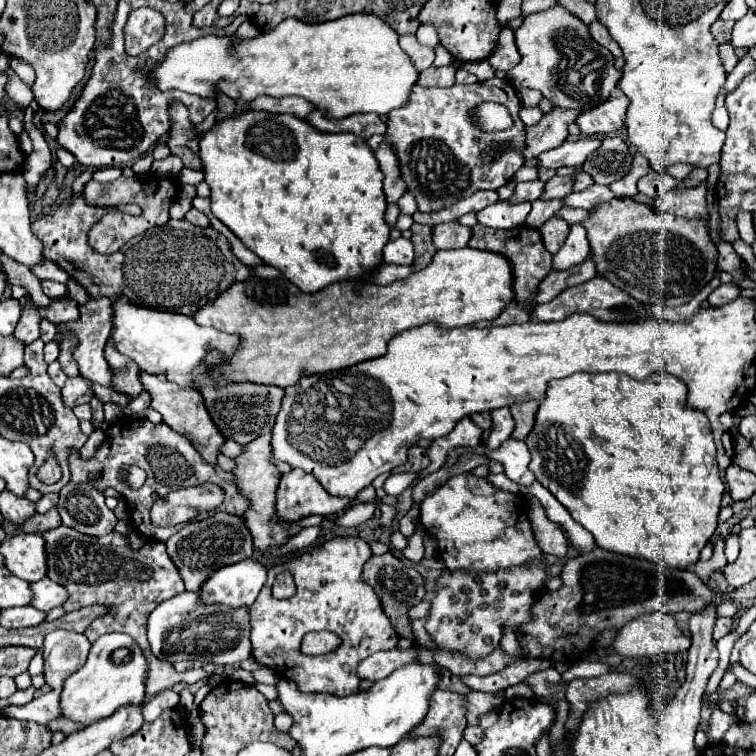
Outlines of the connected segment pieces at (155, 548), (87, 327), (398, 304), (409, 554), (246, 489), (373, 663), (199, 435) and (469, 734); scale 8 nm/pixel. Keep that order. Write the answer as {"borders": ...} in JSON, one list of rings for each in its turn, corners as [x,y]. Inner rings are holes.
{"borders":[[[[57,526],[55,530],[45,530],[43,540],[47,542],[47,578],[55,580],[57,584],[65,586],[69,592],[67,602],[63,608],[67,612],[81,610],[89,604],[103,604],[109,610],[105,616],[97,618],[87,630],[85,636],[89,642],[95,642],[103,632],[123,632],[129,634],[143,650],[143,656],[147,658],[147,680],[151,684],[147,686],[147,696],[153,698],[161,690],[173,688],[179,682],[193,684],[195,674],[193,670],[179,674],[173,664],[155,660],[153,652],[149,650],[147,642],[147,616],[159,606],[163,600],[169,600],[181,592],[185,592],[183,578],[179,576],[179,570],[173,566],[165,544],[147,540],[145,546],[137,552],[129,548],[127,536],[111,532],[101,538],[91,538],[87,534],[79,534],[67,526]],[[113,620],[113,624],[111,624]]],[[[89,296],[87,302],[91,302],[91,308],[89,308],[89,304],[79,306],[79,320],[55,324],[57,326],[57,338],[55,340],[57,340],[57,344],[61,344],[63,334],[67,334],[67,332],[73,334],[77,338],[77,346],[75,346],[73,358],[79,364],[79,372],[85,378],[89,378],[89,380],[93,380],[97,384],[111,386],[113,374],[111,374],[111,368],[109,368],[107,360],[103,358],[103,348],[105,348],[105,344],[109,340],[109,334],[111,334],[111,328],[113,328],[113,324],[111,324],[111,300],[107,296],[103,296],[103,298],[91,298]]],[[[459,248],[459,250],[439,250],[433,256],[433,262],[425,270],[413,272],[405,280],[397,280],[391,286],[365,286],[361,282],[339,282],[325,288],[319,294],[305,294],[291,282],[283,278],[275,280],[259,280],[247,278],[245,282],[237,282],[229,286],[223,294],[219,294],[213,302],[195,310],[191,318],[199,326],[211,326],[219,332],[227,332],[239,336],[241,344],[231,358],[227,358],[219,350],[209,350],[205,358],[205,366],[211,370],[213,378],[225,378],[225,382],[253,382],[253,384],[269,384],[287,388],[293,386],[301,376],[323,374],[333,370],[343,370],[353,364],[371,360],[375,356],[383,356],[387,352],[387,342],[403,330],[423,326],[427,322],[435,322],[439,328],[455,328],[469,326],[481,320],[495,320],[503,306],[515,296],[513,292],[513,272],[507,258],[493,252],[483,252],[475,248]]],[[[419,526],[419,528],[415,530],[415,534],[407,540],[409,544],[407,544],[407,548],[403,550],[403,556],[405,556],[407,560],[419,562],[419,560],[423,558],[423,536],[425,536],[425,530]]],[[[265,434],[263,438],[249,442],[245,446],[245,450],[235,458],[235,468],[231,472],[235,476],[235,484],[237,490],[249,500],[249,508],[243,514],[245,526],[249,528],[255,548],[257,550],[265,550],[269,546],[279,546],[285,544],[289,540],[285,528],[281,524],[277,524],[277,514],[275,514],[275,478],[279,478],[279,470],[277,466],[271,462],[271,434]]],[[[415,644],[411,648],[407,648],[407,650],[395,648],[395,650],[389,650],[389,652],[375,652],[375,654],[371,654],[369,658],[365,658],[359,664],[357,674],[359,674],[359,678],[371,680],[371,682],[383,680],[395,668],[407,666],[411,662],[417,662],[417,652],[419,652],[419,648]]],[[[141,370],[141,384],[143,390],[151,394],[151,408],[157,410],[163,416],[163,422],[167,426],[171,426],[175,432],[187,436],[193,444],[193,448],[201,454],[203,460],[215,464],[217,456],[219,456],[219,446],[225,442],[223,436],[219,434],[217,426],[211,422],[211,418],[207,416],[205,404],[203,404],[203,396],[199,390],[195,388],[183,388],[183,386],[175,386],[175,382],[167,382],[165,378],[147,374]]],[[[472,726],[465,729],[463,737],[475,747],[482,740],[483,734],[484,730],[480,726]]]]}

